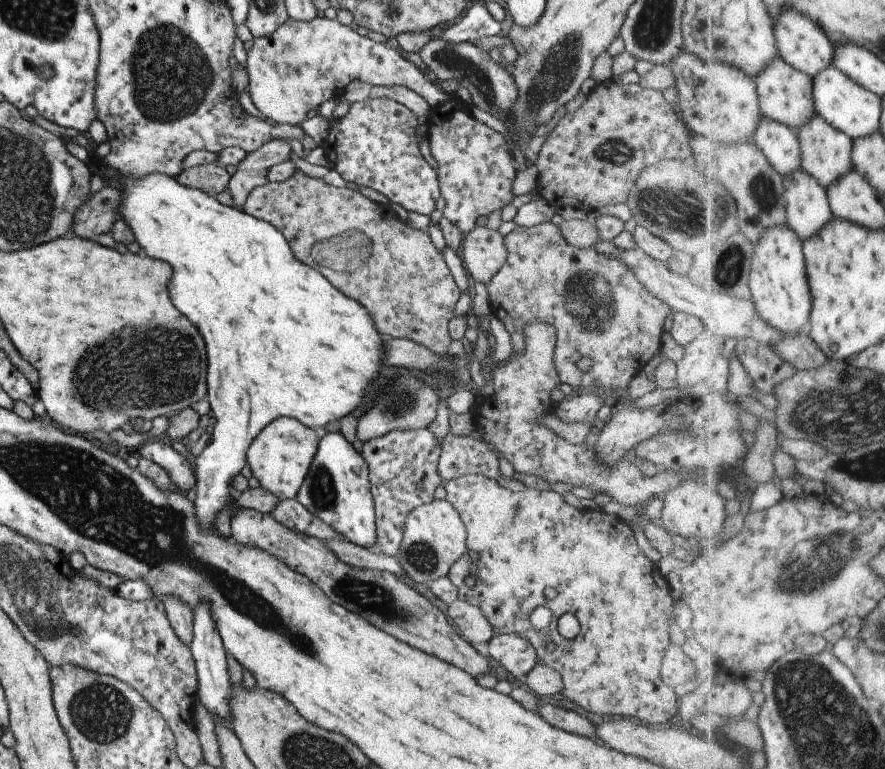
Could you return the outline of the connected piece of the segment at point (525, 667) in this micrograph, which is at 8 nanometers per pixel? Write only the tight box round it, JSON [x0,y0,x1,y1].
[487,634,537,678]

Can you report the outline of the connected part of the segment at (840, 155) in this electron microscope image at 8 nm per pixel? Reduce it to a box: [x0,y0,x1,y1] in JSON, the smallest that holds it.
[797,113,855,189]

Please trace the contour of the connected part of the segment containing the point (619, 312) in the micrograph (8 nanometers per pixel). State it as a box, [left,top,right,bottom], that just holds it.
[487,221,674,406]

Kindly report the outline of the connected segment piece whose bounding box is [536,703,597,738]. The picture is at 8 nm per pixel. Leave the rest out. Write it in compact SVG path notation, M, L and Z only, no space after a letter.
M540 703L537 706L536 714L553 728L571 734L581 734L581 736L587 736L587 738L597 738L595 725L574 711L565 710L549 703Z

